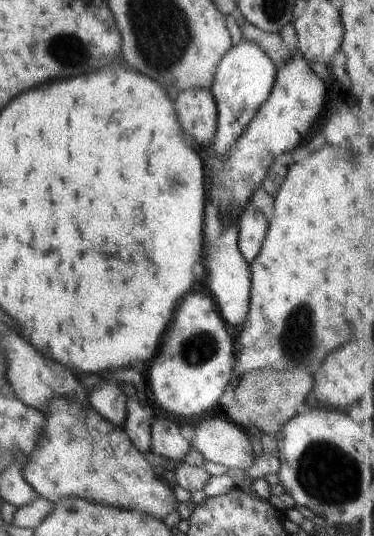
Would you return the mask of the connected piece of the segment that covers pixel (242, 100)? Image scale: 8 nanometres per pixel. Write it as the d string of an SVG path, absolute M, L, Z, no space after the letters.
M241 40L239 45L231 46L217 66L214 82L209 90L217 106L217 131L212 143L213 151L219 159L223 159L223 155L235 145L241 133L247 129L247 125L253 121L253 117L269 97L275 85L275 73L275 63L267 57L267 53L257 45L257 42L253 41Z

